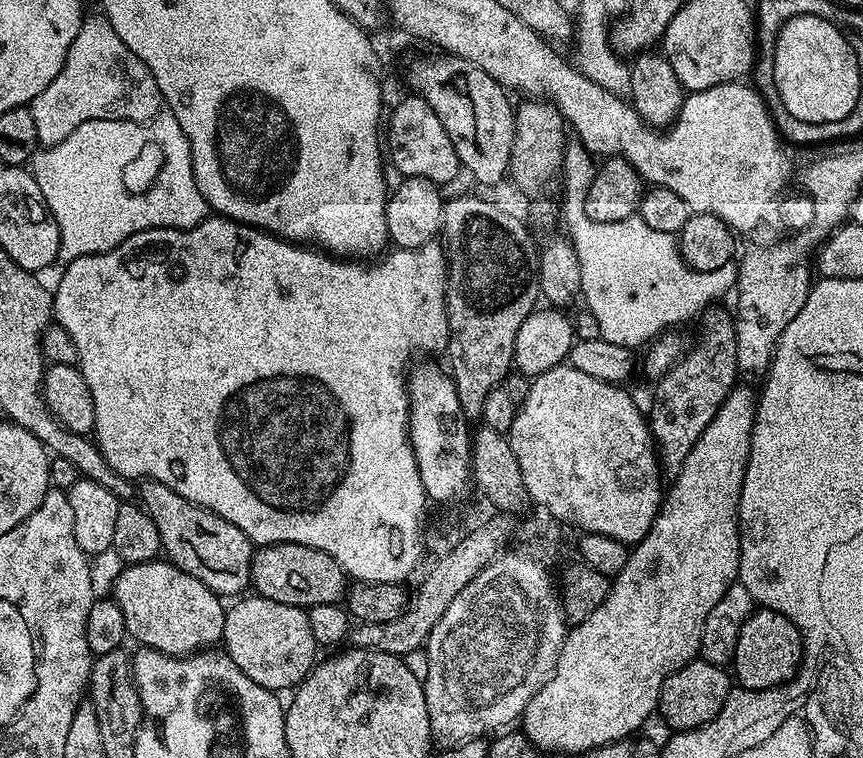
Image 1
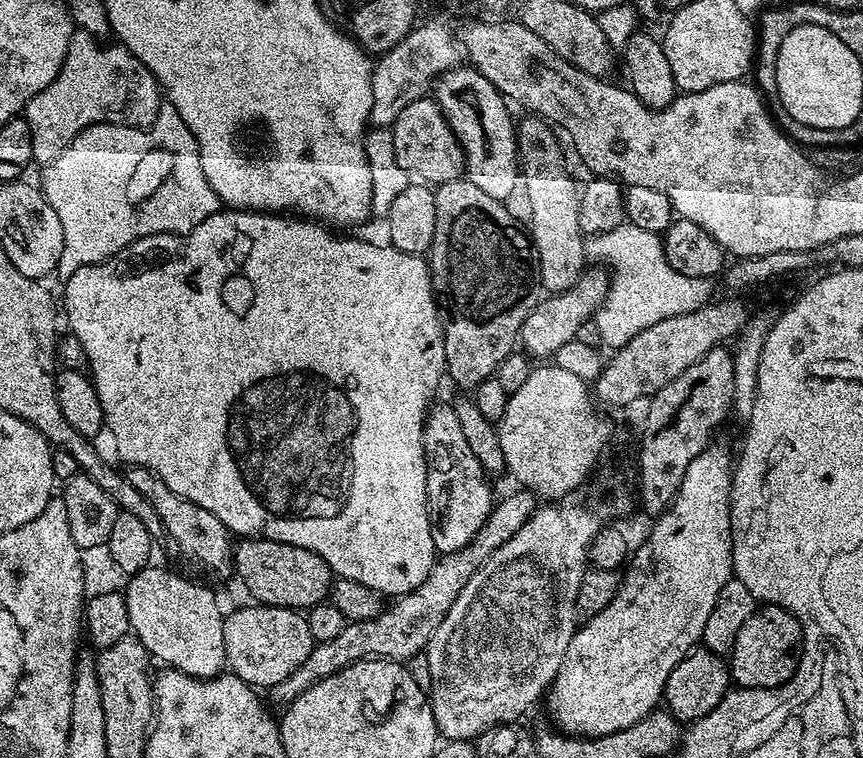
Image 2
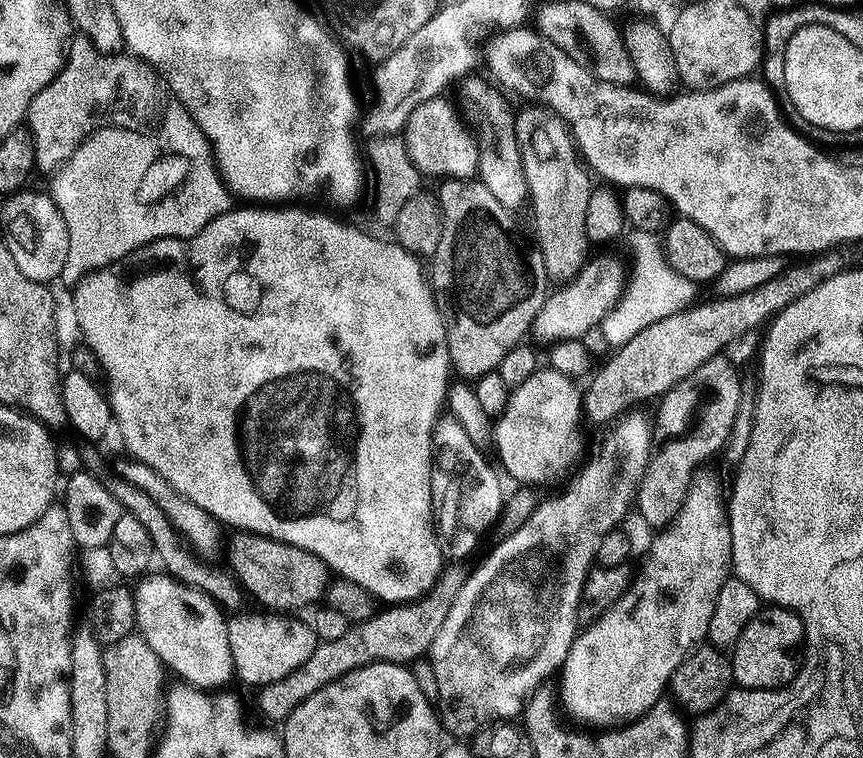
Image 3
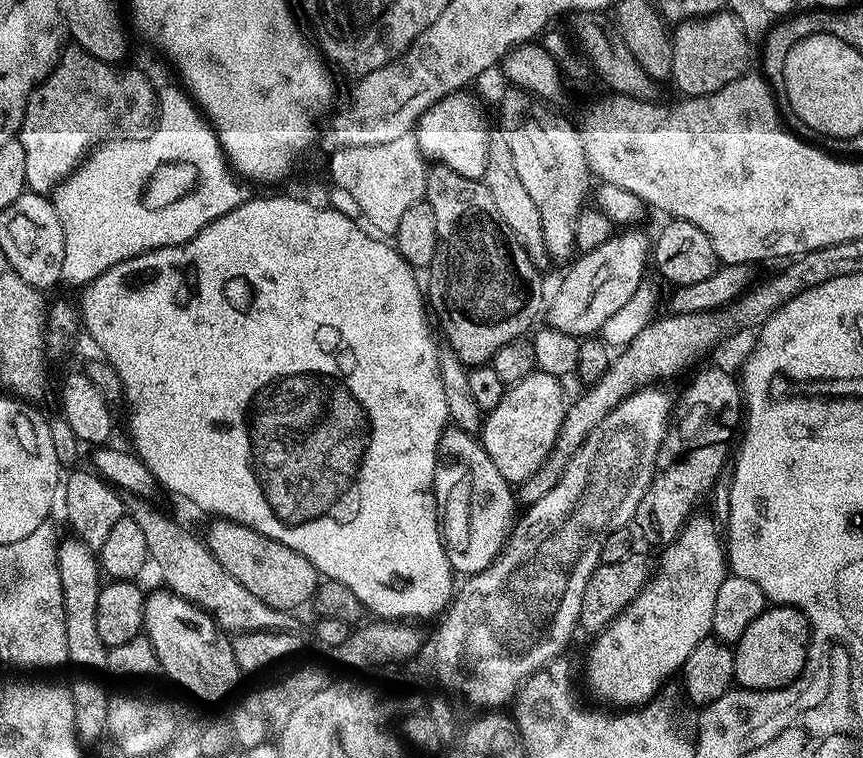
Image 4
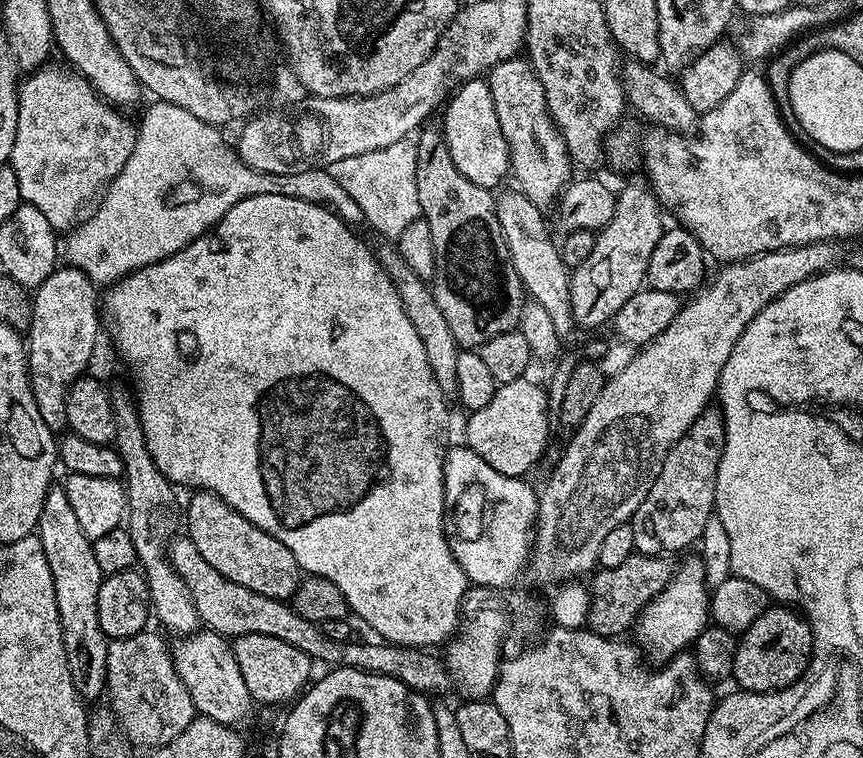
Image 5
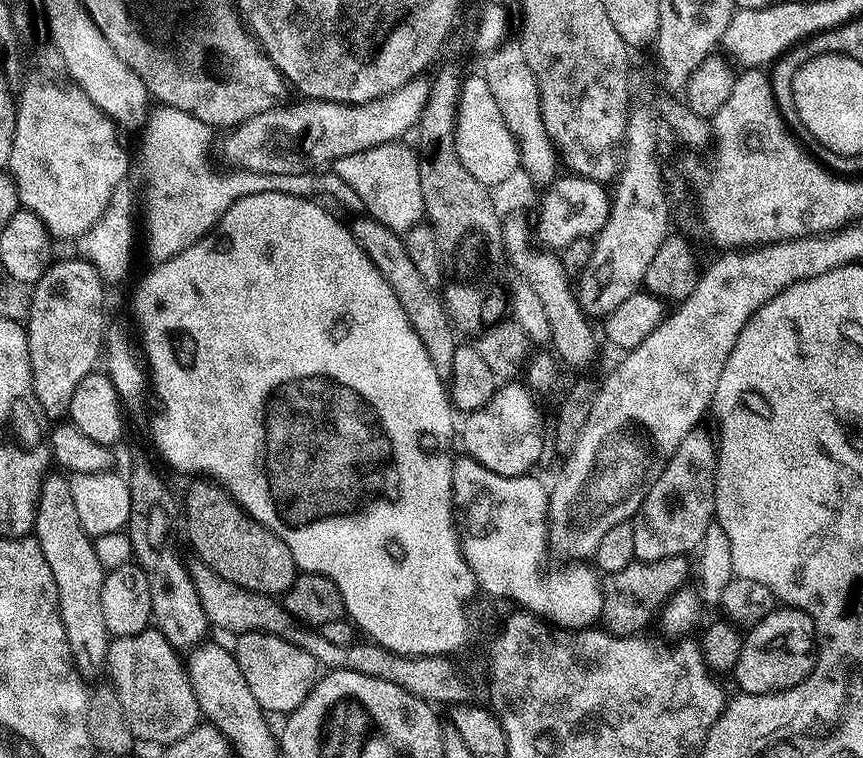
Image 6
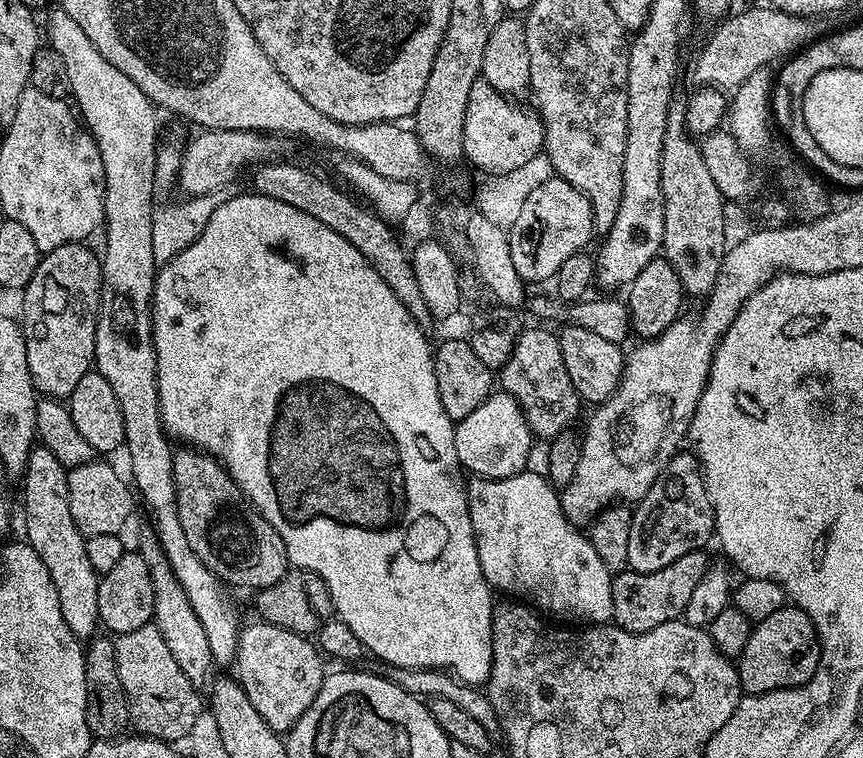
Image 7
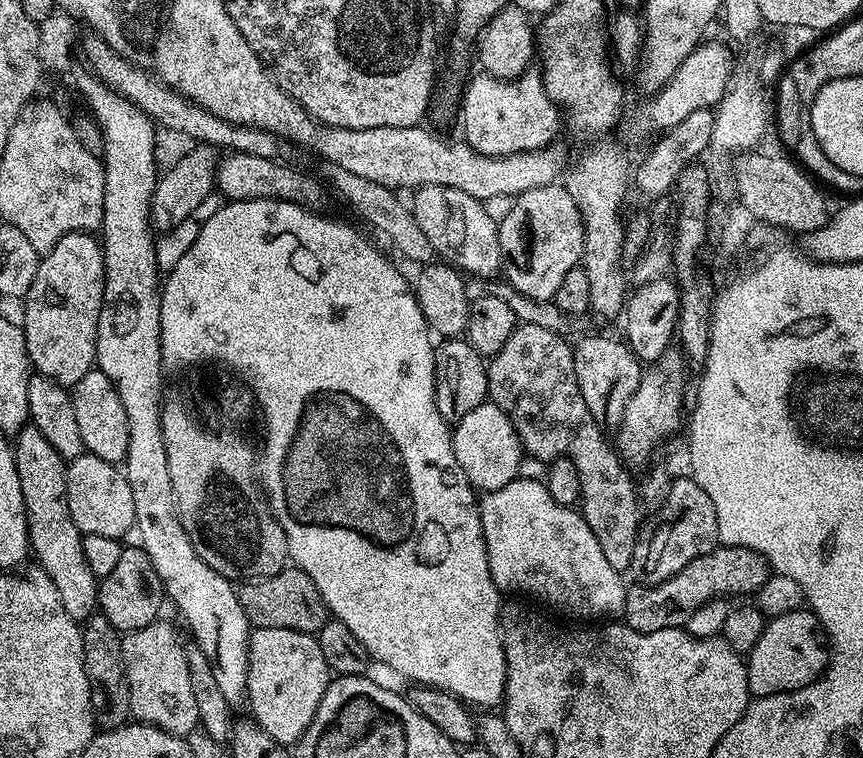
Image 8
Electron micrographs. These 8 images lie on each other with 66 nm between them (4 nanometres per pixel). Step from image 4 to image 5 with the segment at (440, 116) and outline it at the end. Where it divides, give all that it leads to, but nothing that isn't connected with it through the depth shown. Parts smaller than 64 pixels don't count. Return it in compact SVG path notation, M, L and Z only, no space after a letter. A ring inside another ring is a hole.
M487 79L465 80L455 91L451 93L452 101L444 112L444 124L442 123L450 158L454 158L458 170L462 170L462 174L466 174L466 178L470 178L474 186L489 190L499 189L504 175L509 175L510 157L502 126L498 126L498 114L494 114L494 98L490 98Z

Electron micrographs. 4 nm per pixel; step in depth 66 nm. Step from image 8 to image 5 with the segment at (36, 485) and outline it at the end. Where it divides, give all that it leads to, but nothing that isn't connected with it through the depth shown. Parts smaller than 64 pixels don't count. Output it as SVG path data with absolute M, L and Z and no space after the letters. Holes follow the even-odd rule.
M53 486L48 489L42 502L38 535L42 550L46 550L46 562L50 562L50 574L54 574L54 594L62 626L62 642L66 646L66 658L76 683L76 692L81 700L91 702L105 695L108 682L106 654L110 641L98 622L98 590L102 573L98 558L94 558L92 541L82 534L82 526L78 526L78 517L63 487Z

